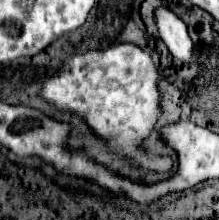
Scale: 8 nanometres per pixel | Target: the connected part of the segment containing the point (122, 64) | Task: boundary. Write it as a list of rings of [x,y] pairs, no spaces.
[[[114,44],[106,50],[90,50],[70,56],[58,66],[58,74],[42,81],[42,96],[64,110],[76,112],[106,138],[118,154],[134,158],[148,170],[166,172],[172,168],[170,156],[148,156],[140,150],[140,142],[154,128],[158,118],[158,70],[148,52],[134,44]]]

